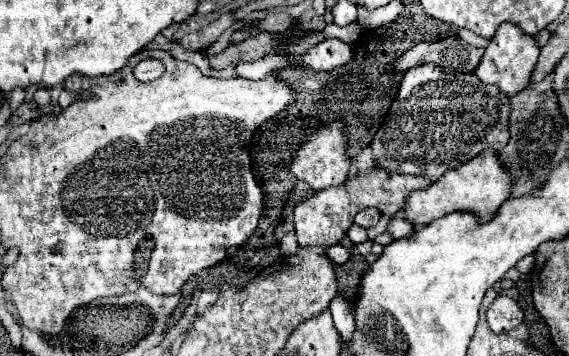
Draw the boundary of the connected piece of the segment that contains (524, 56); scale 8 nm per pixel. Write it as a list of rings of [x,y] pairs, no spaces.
[[[505,22],[497,34],[491,38],[489,46],[485,48],[485,54],[479,62],[479,66],[475,68],[475,76],[483,82],[483,84],[495,84],[499,86],[499,90],[505,94],[505,96],[515,96],[517,92],[521,92],[523,88],[529,86],[529,76],[535,68],[535,62],[537,62],[537,56],[539,56],[539,48],[535,44],[535,40],[527,34],[523,34],[515,24],[511,22]]]

